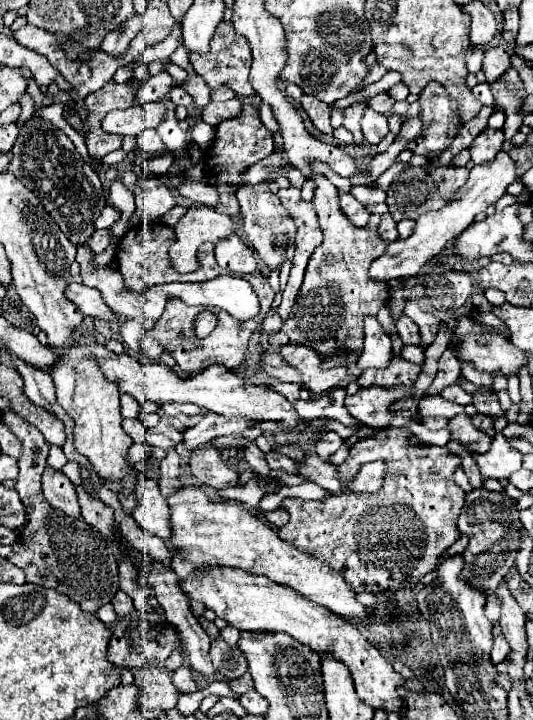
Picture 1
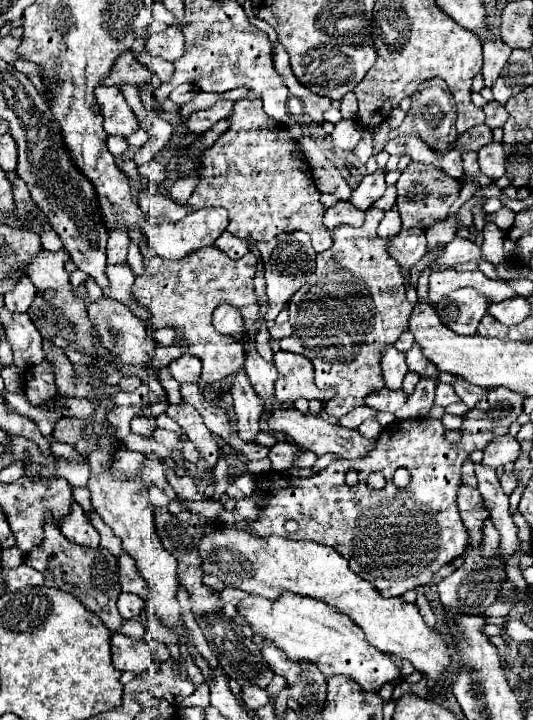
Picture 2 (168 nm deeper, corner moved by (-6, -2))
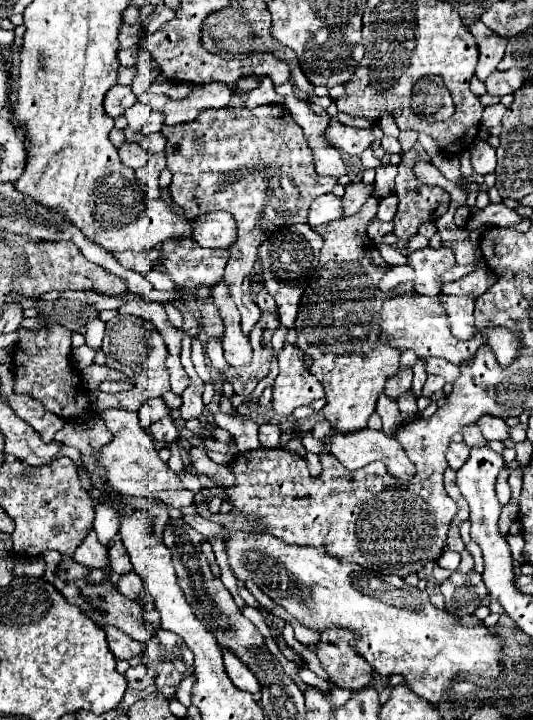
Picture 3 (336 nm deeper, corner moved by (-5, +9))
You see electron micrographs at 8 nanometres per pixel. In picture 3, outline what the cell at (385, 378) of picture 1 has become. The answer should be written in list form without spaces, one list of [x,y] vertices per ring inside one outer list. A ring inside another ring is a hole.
[[[382,392],[382,396],[378,398],[378,406],[376,406],[376,412],[380,414],[382,422],[384,422],[384,432],[390,432],[394,434],[394,428],[398,428],[398,424],[402,424],[402,416],[400,416],[400,410],[398,410],[398,402],[388,398],[386,392]]]

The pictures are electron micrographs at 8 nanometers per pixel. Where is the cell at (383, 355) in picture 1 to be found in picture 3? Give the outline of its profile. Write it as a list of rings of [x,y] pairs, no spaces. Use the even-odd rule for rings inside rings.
[[[398,368],[398,372],[386,380],[386,394],[394,396],[396,400],[410,388],[410,384],[412,384],[412,368]]]

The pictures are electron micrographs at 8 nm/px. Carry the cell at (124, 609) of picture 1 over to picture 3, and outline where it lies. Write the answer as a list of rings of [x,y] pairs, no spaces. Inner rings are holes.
[[[130,572],[130,574],[120,576],[118,582],[116,582],[116,586],[118,586],[118,590],[120,590],[126,598],[130,598],[130,600],[136,600],[138,594],[142,592],[142,588],[144,588],[142,578],[140,578],[136,572]]]

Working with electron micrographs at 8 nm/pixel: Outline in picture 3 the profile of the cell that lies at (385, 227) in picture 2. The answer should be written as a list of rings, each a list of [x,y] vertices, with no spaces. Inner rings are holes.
[[[392,194],[392,196],[386,196],[386,198],[382,198],[380,200],[380,204],[378,204],[378,220],[382,220],[382,222],[390,222],[390,220],[394,220],[394,216],[396,216],[396,208],[398,208],[398,198]]]

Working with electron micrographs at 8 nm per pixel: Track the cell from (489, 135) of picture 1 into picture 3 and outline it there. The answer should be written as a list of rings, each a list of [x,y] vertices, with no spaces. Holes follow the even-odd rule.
[[[476,140],[470,146],[470,154],[472,154],[474,172],[478,172],[482,176],[488,174],[488,172],[494,172],[494,168],[496,168],[496,150],[486,140]]]

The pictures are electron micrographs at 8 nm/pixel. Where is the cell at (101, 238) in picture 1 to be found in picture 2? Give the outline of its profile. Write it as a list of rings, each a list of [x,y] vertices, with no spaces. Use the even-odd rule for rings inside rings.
[[[115,231],[113,235],[109,235],[109,243],[107,243],[109,265],[127,263],[127,249],[129,249],[129,233],[127,231]]]

